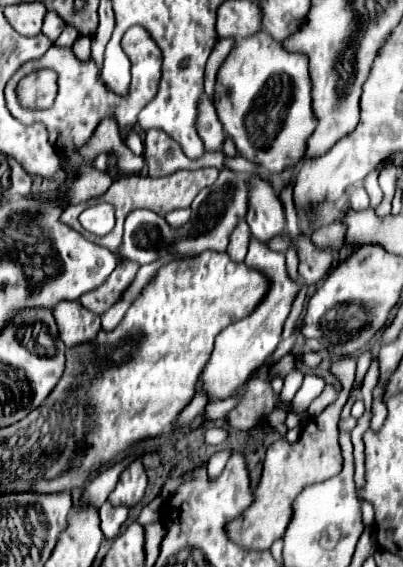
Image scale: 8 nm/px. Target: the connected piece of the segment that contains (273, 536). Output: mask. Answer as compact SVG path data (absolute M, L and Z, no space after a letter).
M343 359L333 363L331 371L341 381L341 391L337 401L321 413L321 427L317 427L317 423L309 419L297 443L287 443L287 439L279 439L269 445L263 461L261 481L253 491L253 503L239 515L239 519L233 519L225 525L227 537L245 551L267 551L277 539L285 535L285 527L289 527L289 519L293 519L293 499L297 499L297 495L307 485L327 481L341 473L343 457L337 441L337 421L343 405L347 403L347 393L355 377L355 359Z

